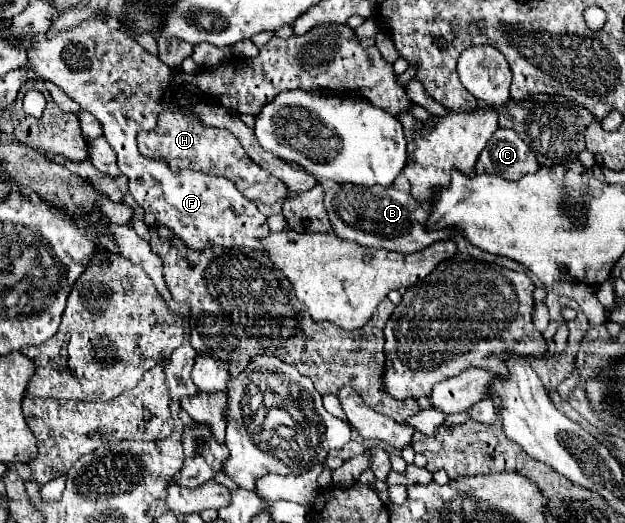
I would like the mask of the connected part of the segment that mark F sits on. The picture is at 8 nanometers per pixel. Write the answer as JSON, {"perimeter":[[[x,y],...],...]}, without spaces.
{"perimeter":[[[88,20],[80,26],[72,28],[70,32],[62,34],[38,34],[26,42],[28,46],[28,62],[34,66],[34,70],[44,78],[60,86],[74,102],[82,106],[82,110],[92,112],[102,128],[104,138],[114,148],[118,156],[118,168],[128,178],[128,190],[134,196],[134,200],[144,208],[146,216],[154,222],[166,224],[174,230],[174,234],[190,248],[204,250],[210,246],[224,246],[224,248],[252,248],[252,250],[264,250],[260,240],[270,234],[266,216],[260,214],[256,204],[248,198],[244,198],[230,180],[224,180],[222,176],[212,176],[204,172],[194,170],[182,170],[172,172],[164,162],[144,158],[136,148],[136,136],[138,132],[148,132],[156,126],[156,118],[162,112],[164,106],[170,104],[170,68],[154,54],[146,52],[134,38],[126,36],[124,32],[108,26],[104,20]]]}

